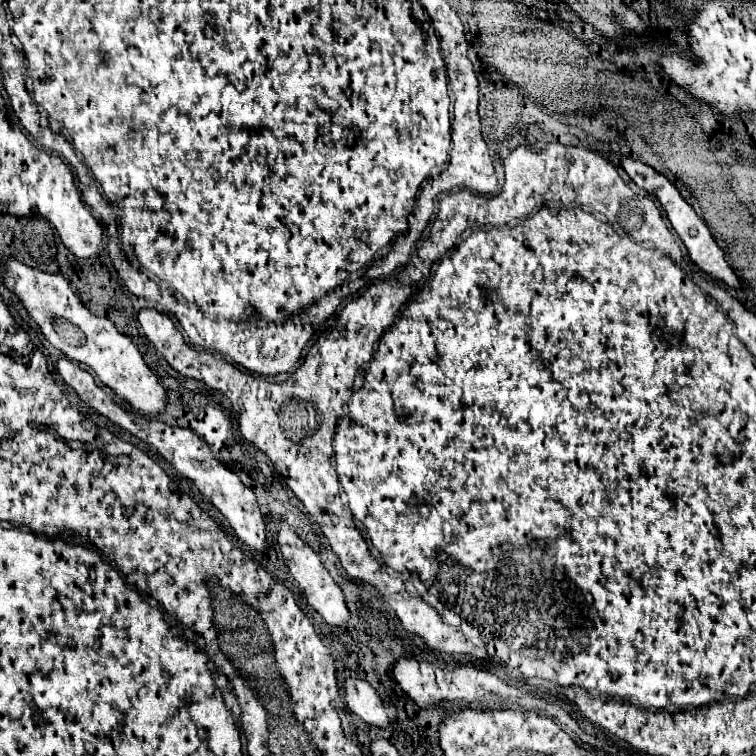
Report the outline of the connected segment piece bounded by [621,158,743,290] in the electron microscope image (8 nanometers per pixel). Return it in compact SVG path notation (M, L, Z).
M621 158L621 164L623 164L625 172L629 174L629 178L631 178L639 188L647 190L649 194L653 194L653 196L661 202L661 206L663 206L663 210L667 212L667 218L669 218L669 222L671 222L673 230L679 234L679 238L683 240L685 248L689 250L691 260L693 260L693 262L695 262L695 264L697 264L705 274L709 274L711 278L715 278L715 280L719 280L719 282L727 284L729 288L743 290L741 280L737 278L737 274L733 272L733 268L727 264L727 260L725 260L725 252L723 252L723 250L721 250L721 246L713 240L713 236L711 236L711 232L709 232L707 224L705 224L705 222L697 216L697 212L695 212L695 210L685 202L685 198L679 194L679 190L673 186L673 182L669 182L663 174L659 174L657 170L653 170L651 166L647 166L647 164L639 162L639 160Z

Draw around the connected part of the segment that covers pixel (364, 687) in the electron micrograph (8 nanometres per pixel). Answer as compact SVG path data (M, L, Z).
M349 678L345 682L343 700L345 700L347 708L353 714L357 714L363 722L367 722L369 726L377 726L381 730L385 730L389 726L385 706L369 682L365 682L361 678Z

